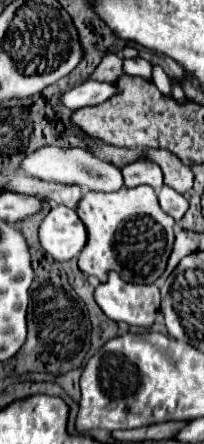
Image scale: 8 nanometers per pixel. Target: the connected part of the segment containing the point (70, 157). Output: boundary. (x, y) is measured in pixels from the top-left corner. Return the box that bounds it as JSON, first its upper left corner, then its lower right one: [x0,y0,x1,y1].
[21,146,123,192]

